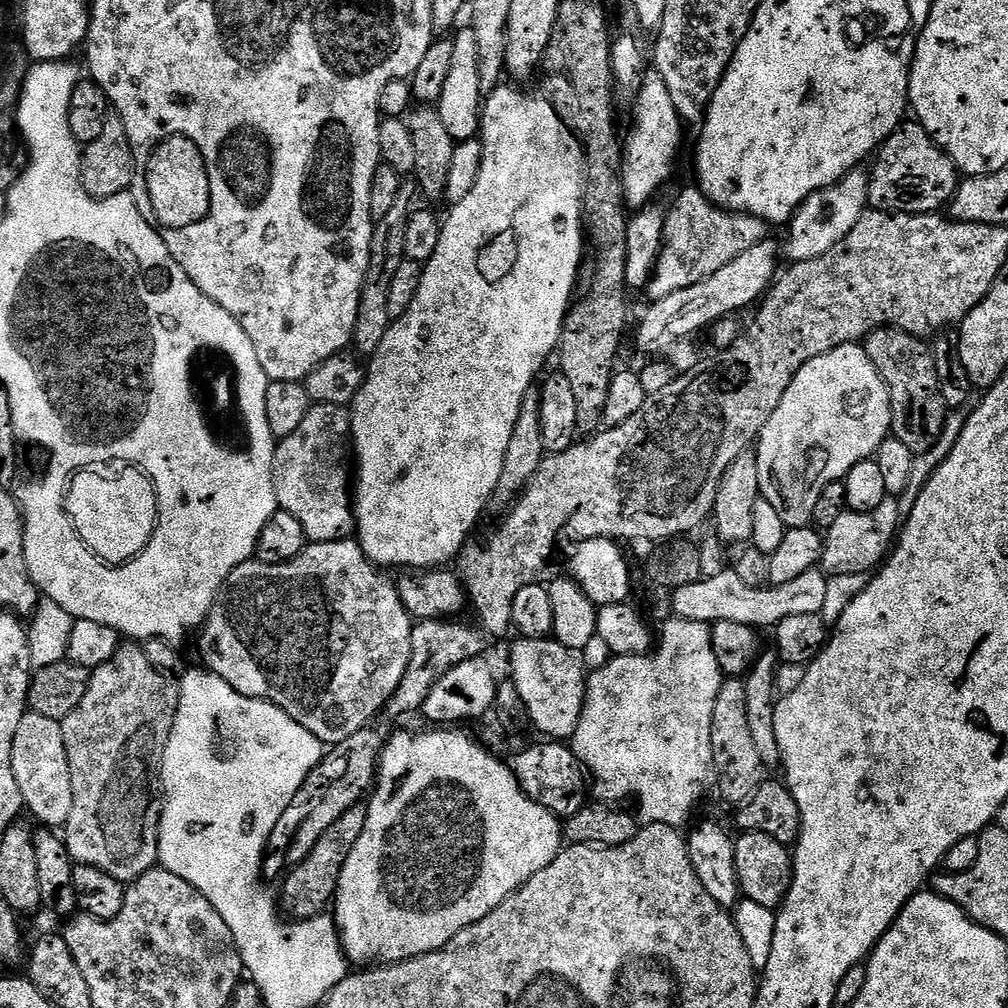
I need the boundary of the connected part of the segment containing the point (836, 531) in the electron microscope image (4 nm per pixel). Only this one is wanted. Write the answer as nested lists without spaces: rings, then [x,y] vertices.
[[[886,496],[878,508],[870,512],[845,510],[826,530],[821,567],[832,578],[835,576],[858,576],[877,569],[887,557],[902,520],[902,508],[897,497]]]

